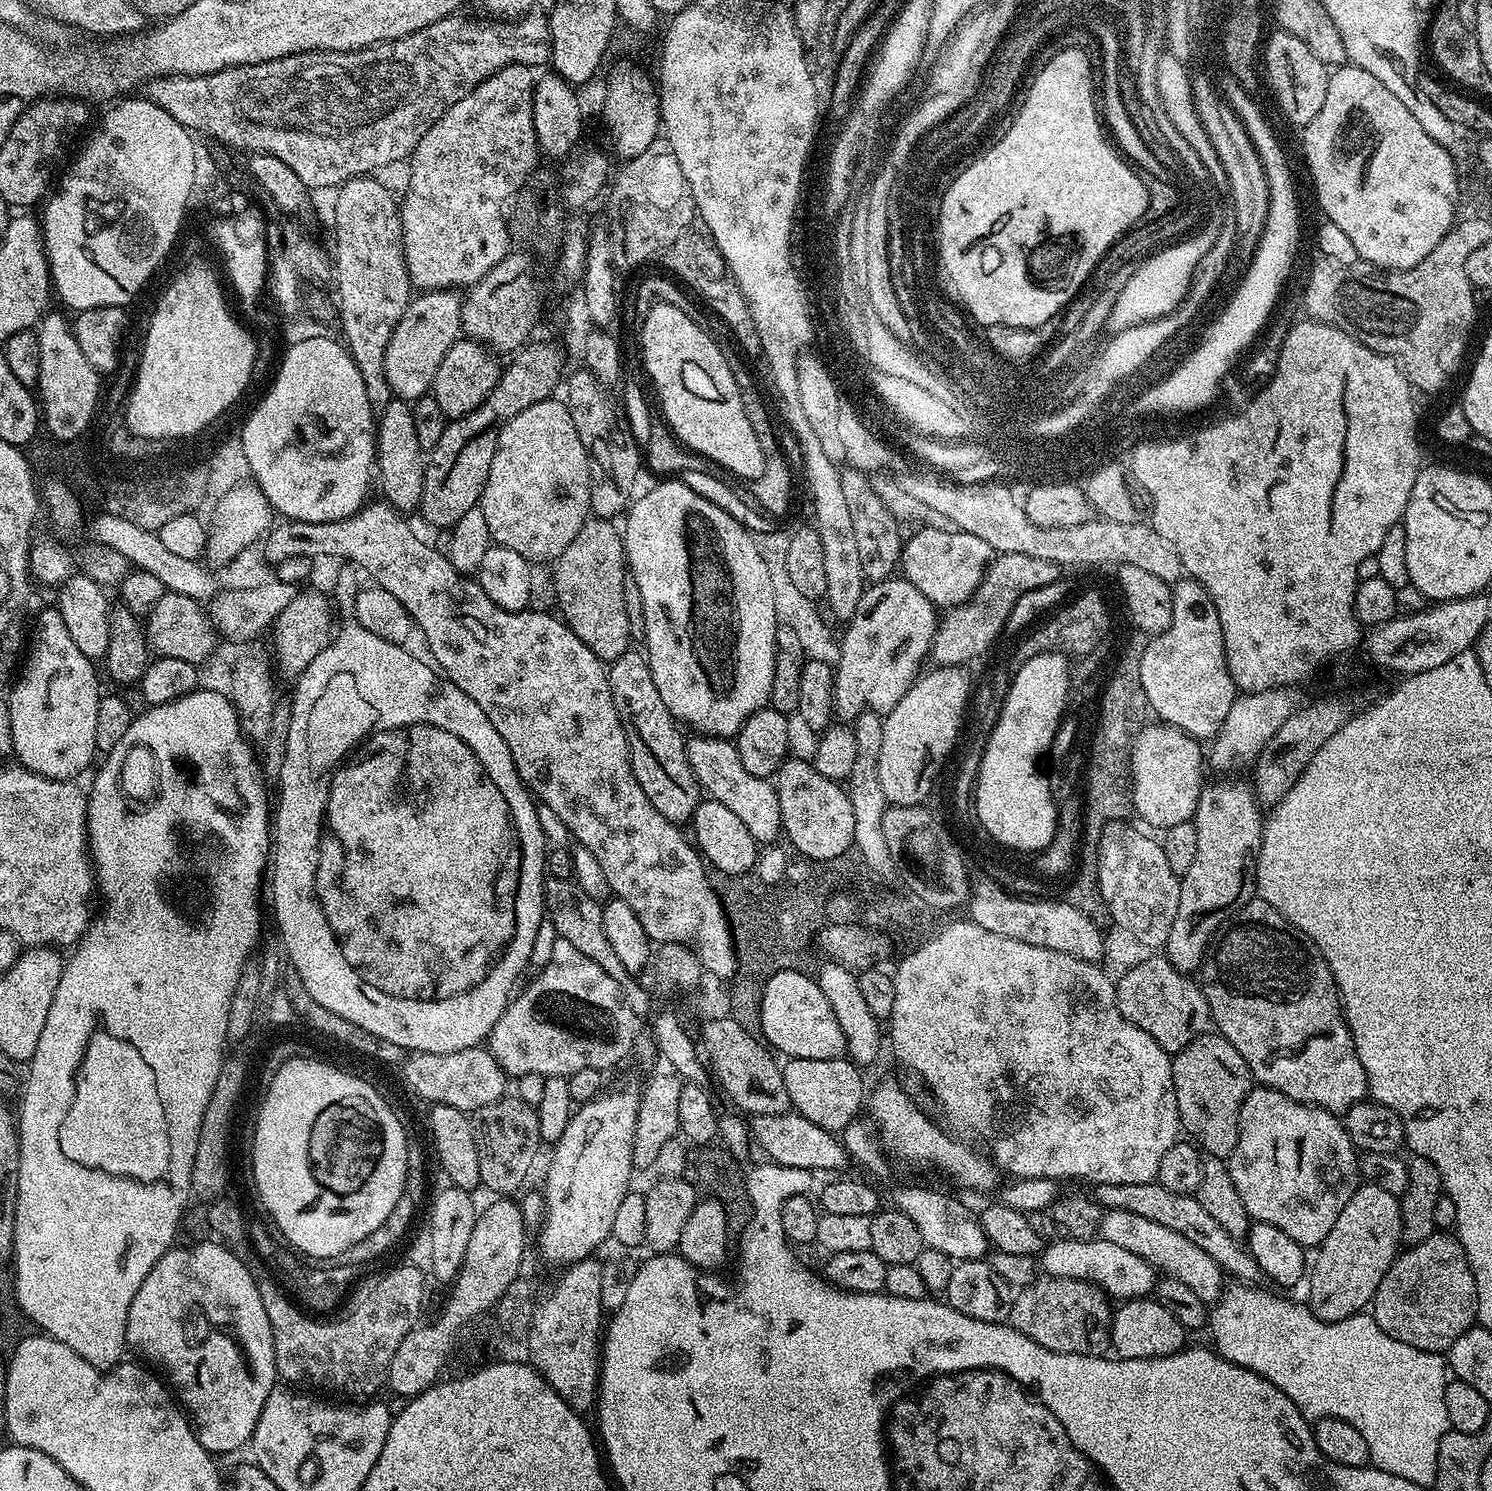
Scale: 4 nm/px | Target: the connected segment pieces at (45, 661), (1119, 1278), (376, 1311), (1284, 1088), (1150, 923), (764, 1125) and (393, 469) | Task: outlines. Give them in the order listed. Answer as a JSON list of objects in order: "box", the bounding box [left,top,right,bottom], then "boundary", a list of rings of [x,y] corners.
[{"box":[6,607,102,781],"boundary":[[[55,607],[48,608],[40,617],[37,618],[36,624],[40,629],[36,632],[36,641],[32,644],[32,649],[28,652],[28,661],[24,664],[24,673],[20,676],[20,681],[16,685],[11,685],[12,693],[6,696],[8,701],[8,709],[10,710],[10,726],[12,727],[12,751],[15,759],[27,771],[37,772],[40,776],[45,776],[51,780],[67,780],[71,781],[76,775],[87,766],[92,760],[92,755],[97,755],[98,749],[96,739],[94,738],[94,726],[98,722],[98,706],[102,695],[100,684],[96,681],[96,668],[91,659],[82,654],[82,650],[78,650],[78,646],[74,646],[74,638],[70,638],[70,634],[66,630],[66,622],[62,622],[62,614]]]},{"box":[1038,1238,1158,1298],"boundary":[[[1059,1238],[1045,1243],[1038,1256],[1038,1268],[1045,1277],[1075,1278],[1095,1284],[1104,1289],[1109,1297],[1144,1298],[1155,1289],[1158,1279],[1157,1269],[1138,1254],[1130,1254],[1130,1250],[1122,1250],[1122,1246],[1114,1246],[1114,1242],[1106,1242],[1099,1238],[1091,1240],[1070,1240]]]},{"box":[257,1264,424,1396],"boundary":[[[400,1264],[397,1268],[388,1268],[385,1272],[378,1273],[377,1276],[367,1276],[353,1287],[337,1320],[313,1318],[305,1314],[289,1299],[285,1289],[275,1279],[257,1279],[258,1294],[262,1298],[266,1318],[270,1318],[276,1374],[281,1381],[292,1386],[301,1384],[304,1387],[301,1389],[304,1390],[321,1388],[324,1392],[337,1392],[340,1396],[372,1396],[379,1388],[385,1387],[394,1350],[398,1350],[402,1338],[406,1338],[406,1334],[417,1327],[419,1320],[416,1319],[419,1318],[420,1307],[424,1304],[424,1276],[412,1264]]]},{"box":[1198,898,1369,1114],"boundary":[[[1259,898],[1247,900],[1241,908],[1237,908],[1231,916],[1225,920],[1220,931],[1212,938],[1212,943],[1208,946],[1208,951],[1204,953],[1204,963],[1198,969],[1198,983],[1204,989],[1204,997],[1208,1003],[1208,1015],[1215,1031],[1221,1036],[1225,1036],[1242,1054],[1246,1066],[1252,1072],[1253,1081],[1257,1085],[1265,1088],[1273,1088],[1282,1094],[1286,1094],[1291,1100],[1297,1100],[1300,1104],[1313,1104],[1316,1108],[1324,1108],[1328,1112],[1343,1114],[1350,1110],[1359,1100],[1365,1099],[1369,1095],[1368,1079],[1366,1070],[1358,1058],[1358,1050],[1354,1046],[1352,1032],[1348,1028],[1348,1019],[1344,1016],[1344,1005],[1340,998],[1340,989],[1336,986],[1336,979],[1326,962],[1326,958],[1318,950],[1318,946],[1302,930],[1295,926],[1283,916],[1270,902]]]},{"box":[1098,821,1180,950],"boundary":[[[1107,821],[1098,848],[1098,888],[1110,911],[1111,921],[1129,931],[1145,946],[1156,950],[1168,943],[1180,901],[1180,880],[1166,862],[1163,845],[1130,825],[1127,821]]]},{"box":[750,1110,850,1174],"boundary":[[[789,1110],[782,1114],[766,1114],[765,1116],[752,1116],[750,1120],[750,1136],[753,1141],[769,1156],[773,1165],[781,1168],[795,1168],[801,1173],[808,1172],[832,1172],[828,1174],[840,1174],[847,1164],[850,1164],[850,1157],[845,1151],[841,1137],[827,1132],[822,1126],[810,1122],[810,1118],[800,1115],[795,1110]]]},{"box":[374,398,426,514],"boundary":[[[392,398],[386,408],[378,413],[378,423],[375,427],[374,468],[378,473],[378,480],[380,476],[380,488],[384,491],[383,499],[401,514],[415,513],[422,498],[426,452],[418,446],[411,407],[399,398]]]}]

